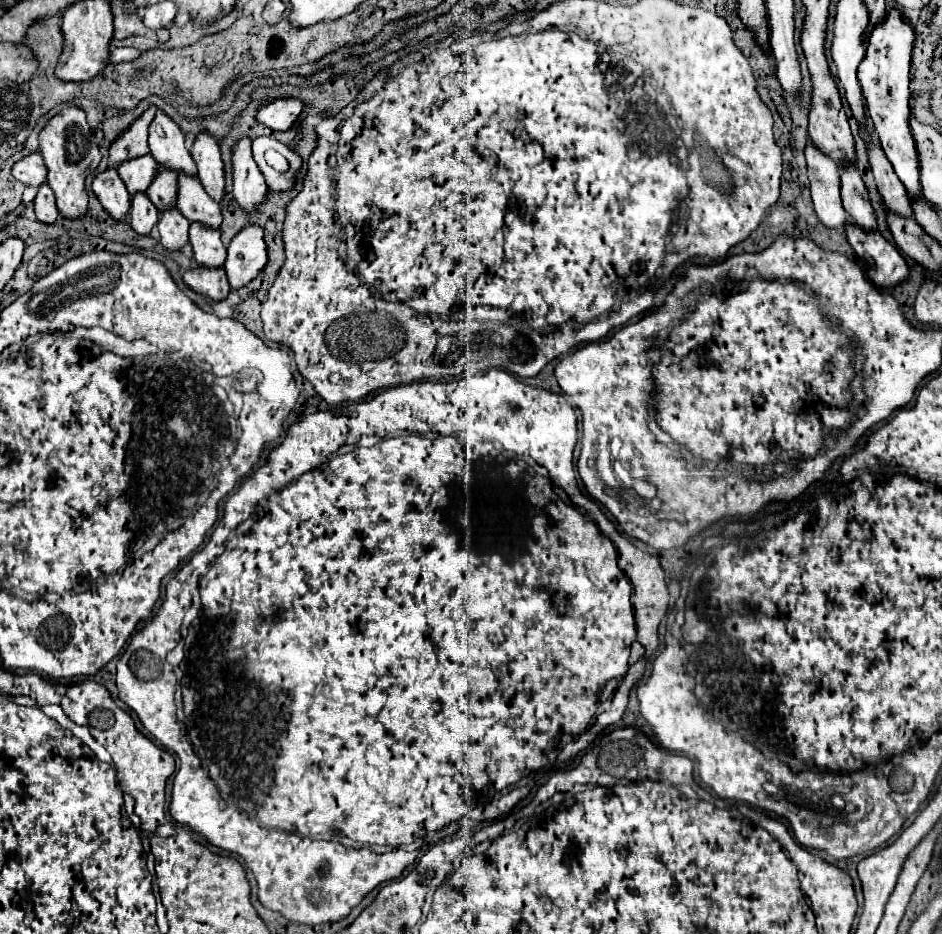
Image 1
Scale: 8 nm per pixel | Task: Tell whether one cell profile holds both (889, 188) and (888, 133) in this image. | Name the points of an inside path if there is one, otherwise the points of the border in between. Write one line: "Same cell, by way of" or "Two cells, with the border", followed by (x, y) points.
Two cells, with the border (871, 125), (874, 126), (874, 132), (878, 135), (880, 146), (893, 166), (894, 172), (905, 186), (906, 192), (912, 200)

